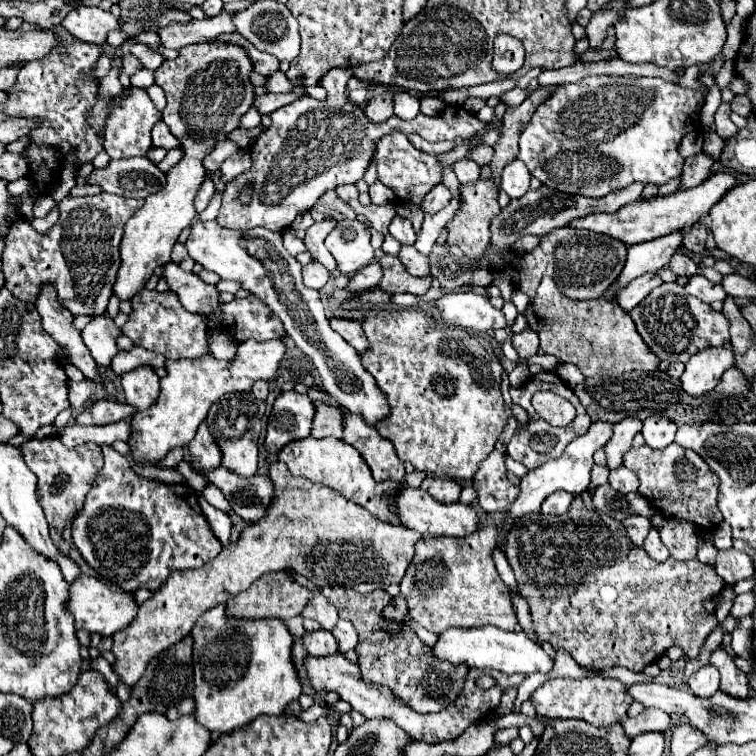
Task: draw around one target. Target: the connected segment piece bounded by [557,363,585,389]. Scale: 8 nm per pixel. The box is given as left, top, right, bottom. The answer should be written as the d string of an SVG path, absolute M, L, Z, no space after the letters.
M561 363L557 375L559 375L571 389L573 389L575 385L579 385L579 381L585 381L585 377L581 375L581 371L579 371L575 365L571 365L571 363Z

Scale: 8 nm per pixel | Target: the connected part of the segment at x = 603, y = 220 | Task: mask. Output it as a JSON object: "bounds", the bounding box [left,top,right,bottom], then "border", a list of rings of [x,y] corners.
{"bounds":[569,171,739,245],"border":[[[717,171],[713,173],[709,179],[705,179],[701,185],[693,187],[693,189],[685,189],[685,191],[675,191],[667,197],[653,197],[649,201],[635,201],[631,205],[625,205],[623,209],[619,209],[617,213],[605,215],[587,215],[581,219],[573,219],[569,225],[577,227],[577,229],[589,229],[595,233],[603,233],[609,237],[615,237],[627,245],[635,245],[635,243],[643,243],[649,239],[657,239],[657,237],[665,237],[665,233],[675,233],[677,229],[685,229],[691,227],[693,223],[697,223],[701,217],[705,217],[711,207],[721,201],[725,197],[725,193],[729,189],[733,189],[735,185],[739,185],[737,177],[733,173],[727,171]]]}

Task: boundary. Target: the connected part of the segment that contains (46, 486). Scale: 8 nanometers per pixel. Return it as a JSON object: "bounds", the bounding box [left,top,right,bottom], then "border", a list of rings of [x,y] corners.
{"bounds":[21,437,103,531],"border":[[[47,437],[43,441],[29,439],[21,445],[23,459],[27,467],[37,475],[37,497],[39,505],[47,517],[49,527],[63,531],[71,525],[71,521],[81,513],[85,497],[103,465],[103,453],[97,443],[85,443],[73,449],[61,445],[57,437]]]}

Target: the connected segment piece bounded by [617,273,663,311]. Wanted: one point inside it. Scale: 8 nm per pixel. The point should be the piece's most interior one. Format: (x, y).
(636, 290)

